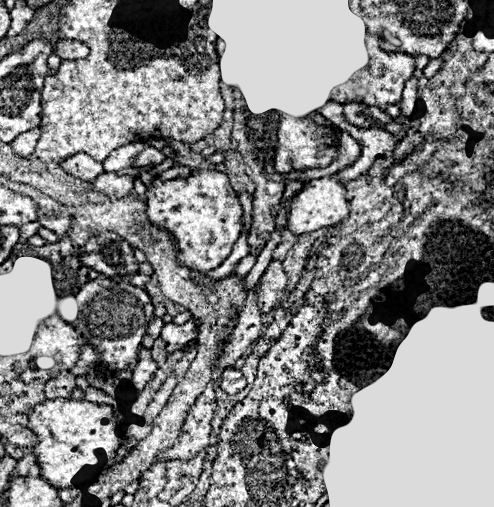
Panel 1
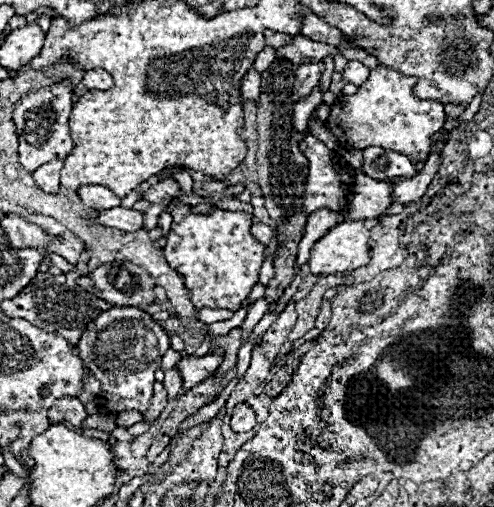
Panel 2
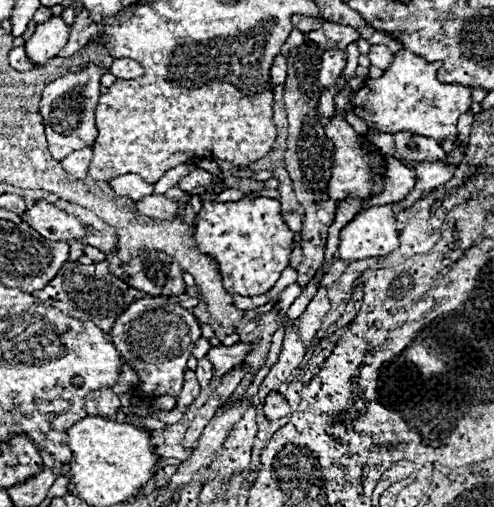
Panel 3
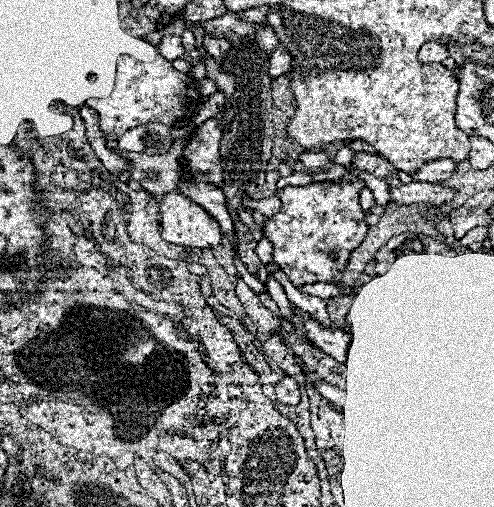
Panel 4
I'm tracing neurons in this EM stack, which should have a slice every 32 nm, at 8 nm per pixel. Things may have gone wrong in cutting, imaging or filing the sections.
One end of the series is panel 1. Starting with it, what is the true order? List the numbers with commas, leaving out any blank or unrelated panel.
1, 3, 2, 4

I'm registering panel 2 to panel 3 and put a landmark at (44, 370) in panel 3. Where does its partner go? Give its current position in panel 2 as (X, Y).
(12, 380)

